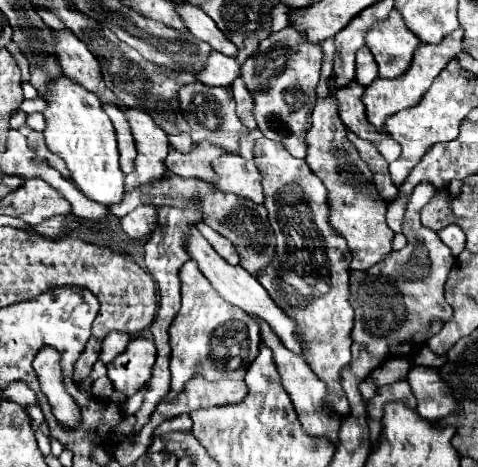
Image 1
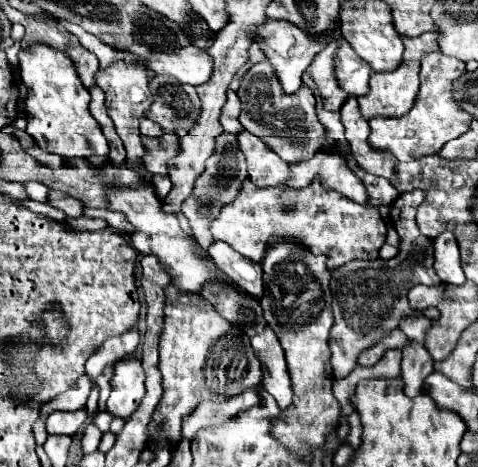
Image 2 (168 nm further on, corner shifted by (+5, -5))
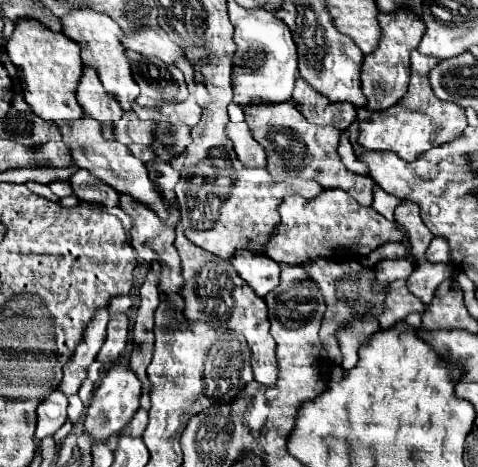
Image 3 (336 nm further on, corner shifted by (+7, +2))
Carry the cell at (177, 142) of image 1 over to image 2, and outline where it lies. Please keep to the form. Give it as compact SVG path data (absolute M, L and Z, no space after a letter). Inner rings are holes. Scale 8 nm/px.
M147 118L139 120L139 128L140 133L145 134L145 136L161 136L163 134L163 130L159 128L159 124L155 124L155 122L147 120Z

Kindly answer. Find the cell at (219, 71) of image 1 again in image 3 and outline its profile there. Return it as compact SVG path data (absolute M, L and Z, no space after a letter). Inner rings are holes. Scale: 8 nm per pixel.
M147 29L141 33L131 33L131 35L123 35L123 45L125 49L137 51L143 57L155 57L161 59L167 65L175 65L185 57L185 51L173 43L165 31L161 29Z

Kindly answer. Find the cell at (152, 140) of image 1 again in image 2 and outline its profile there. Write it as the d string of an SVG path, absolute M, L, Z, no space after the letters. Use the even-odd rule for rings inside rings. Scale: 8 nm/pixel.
M117 60L113 64L109 64L107 68L99 68L95 72L95 84L105 92L105 104L107 104L107 112L111 116L111 120L115 122L115 128L125 144L125 150L127 150L127 166L129 168L137 168L137 158L143 156L145 148L141 144L141 138L139 138L139 118L145 116L147 108L151 106L153 102L153 96L147 88L147 82L149 82L149 72L137 62L125 62L125 60Z

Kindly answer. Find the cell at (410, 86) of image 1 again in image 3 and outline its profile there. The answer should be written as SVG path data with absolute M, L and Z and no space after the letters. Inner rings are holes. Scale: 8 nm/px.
M379 13L381 21L381 45L371 53L365 55L363 61L363 77L361 87L367 97L369 111L381 111L395 105L405 93L409 85L409 55L413 49L419 47L421 37L425 35L425 23L417 21L417 17L409 17L409 13Z

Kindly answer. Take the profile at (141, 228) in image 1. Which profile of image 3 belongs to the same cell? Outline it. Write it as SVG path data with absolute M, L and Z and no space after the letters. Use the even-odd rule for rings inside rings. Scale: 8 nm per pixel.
M83 117L81 121L59 121L57 125L63 135L63 143L71 149L73 161L79 169L89 171L99 181L113 187L119 195L129 195L131 199L147 205L161 221L167 221L169 211L165 209L163 197L151 183L145 165L137 157L133 157L125 145L121 145L119 141L105 141L101 137L101 125L97 125L97 121L91 121L91 117Z

